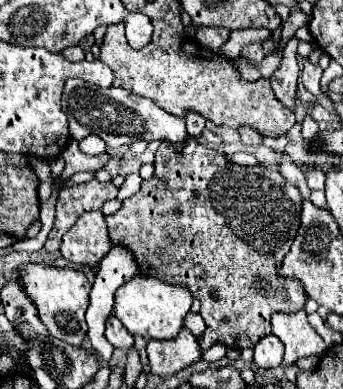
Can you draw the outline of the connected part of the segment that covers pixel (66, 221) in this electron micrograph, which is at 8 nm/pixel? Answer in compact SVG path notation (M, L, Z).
M91 180L85 184L75 184L75 186L63 188L59 192L57 206L55 206L57 208L55 224L53 224L53 230L49 232L43 248L47 252L57 252L63 234L77 222L77 218L83 212L101 210L101 206L113 198L117 198L117 188L109 182L101 184L99 180Z

